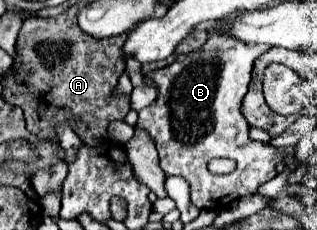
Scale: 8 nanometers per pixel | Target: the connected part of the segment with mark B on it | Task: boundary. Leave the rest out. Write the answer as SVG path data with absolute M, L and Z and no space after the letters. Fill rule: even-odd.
M208 37L206 45L204 45L200 51L194 51L194 53L188 53L188 55L180 55L174 63L162 67L162 69L156 69L156 71L146 73L146 77L156 85L156 89L158 89L158 97L156 97L156 101L154 101L152 105L140 109L140 113L138 113L138 127L146 129L146 131L150 133L150 137L152 137L156 149L158 149L160 169L164 171L164 175L166 175L166 177L180 175L180 177L184 177L184 179L190 183L190 201L192 201L192 205L196 205L198 209L218 209L218 207L226 207L230 201L236 201L236 199L240 199L240 197L244 197L244 195L252 195L252 193L256 193L258 185L262 185L262 183L270 181L272 177L276 177L276 165L284 163L284 159L286 159L288 155L294 155L294 147L274 147L274 145L268 145L268 143L252 141L252 139L248 137L248 121L244 121L244 115L242 115L242 111L240 111L240 107L242 107L242 99L244 99L246 89L248 89L248 83L250 83L252 63L254 63L256 57L258 57L260 53L264 53L266 49L270 49L270 47L266 47L266 45L244 45L244 43L240 43L240 41L232 41L232 37ZM214 157L234 159L234 161L238 163L236 171L230 173L230 175L222 175L222 177L212 175L212 173L206 169L206 163L208 163L210 159L214 159Z

